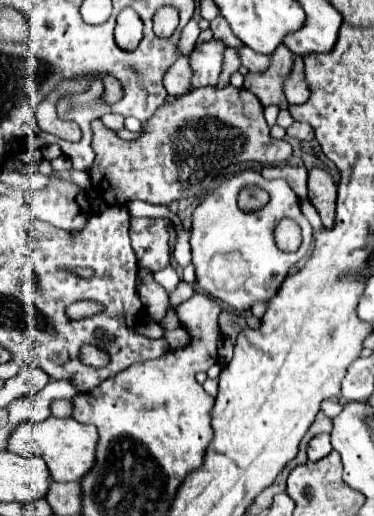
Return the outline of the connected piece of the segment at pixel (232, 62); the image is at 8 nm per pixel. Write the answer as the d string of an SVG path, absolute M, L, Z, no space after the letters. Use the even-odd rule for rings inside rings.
M228 48L228 50L226 50L226 58L224 58L224 68L222 68L222 78L220 78L218 86L228 86L228 84L230 84L230 76L232 76L234 72L238 72L240 66L242 66L242 62L240 62L240 56L238 56L236 48L234 48L234 50Z

